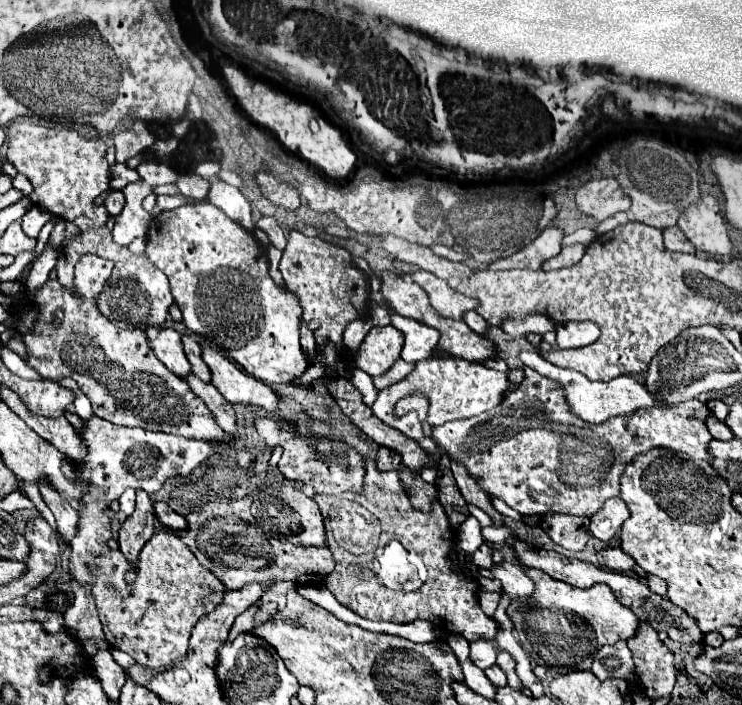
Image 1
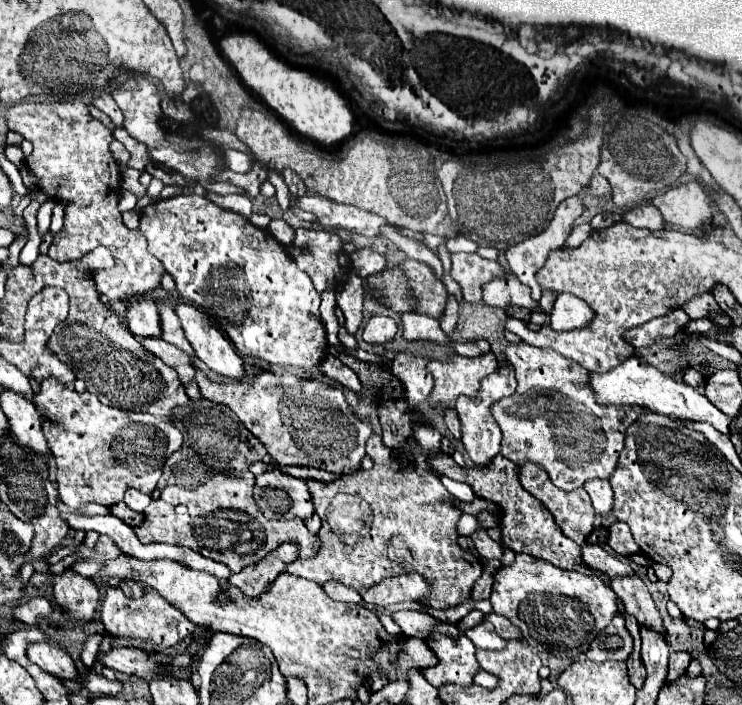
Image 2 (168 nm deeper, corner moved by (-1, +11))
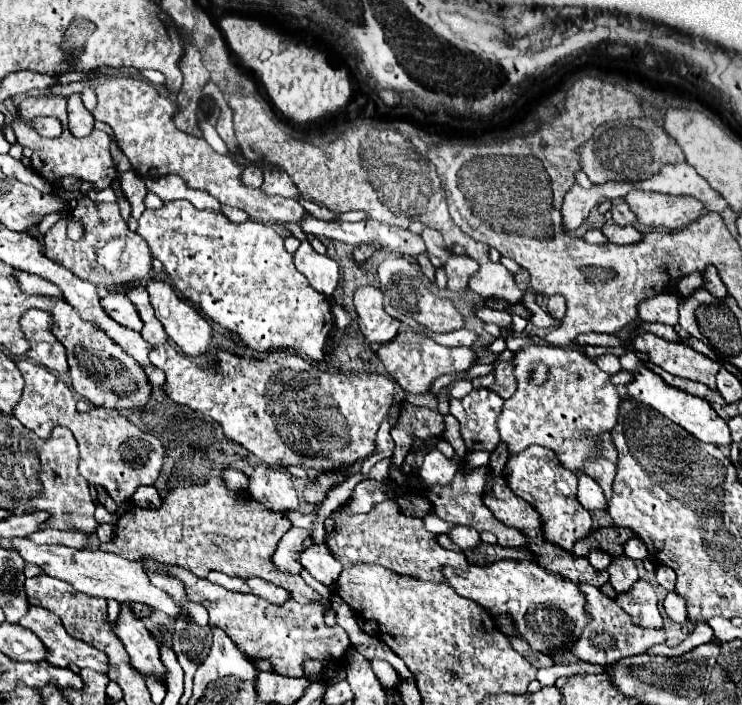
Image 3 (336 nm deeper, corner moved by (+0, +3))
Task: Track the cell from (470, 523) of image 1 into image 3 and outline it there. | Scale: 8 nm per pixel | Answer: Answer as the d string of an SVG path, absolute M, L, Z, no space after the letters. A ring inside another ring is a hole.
M475 451L473 453L467 453L465 455L465 465L463 466L463 473L469 472L474 468L485 466L488 464L490 453L486 451Z

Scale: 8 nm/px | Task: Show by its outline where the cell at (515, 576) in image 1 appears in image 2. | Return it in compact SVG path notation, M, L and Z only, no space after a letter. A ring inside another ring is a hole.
M478 530L478 532L474 532L474 534L472 534L472 540L474 540L474 546L476 546L476 550L478 550L478 554L480 554L482 558L502 560L502 556L504 556L504 548L502 548L502 544L494 542L494 540L486 534L486 530Z

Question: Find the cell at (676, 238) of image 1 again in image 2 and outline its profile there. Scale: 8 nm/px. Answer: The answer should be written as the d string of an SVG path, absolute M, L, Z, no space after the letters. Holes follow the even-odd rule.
M646 204L646 206L640 206L636 210L630 210L624 214L624 220L636 224L636 226L644 226L644 228L650 228L650 230L664 230L666 228L666 222L660 214L660 210L652 204Z

